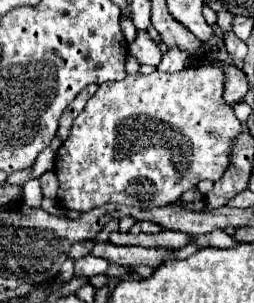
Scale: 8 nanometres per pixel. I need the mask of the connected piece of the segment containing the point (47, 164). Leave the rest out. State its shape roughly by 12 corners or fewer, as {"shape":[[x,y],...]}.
{"shape":[[56,136],[36,158],[34,178],[54,168],[56,150],[62,140]]}

